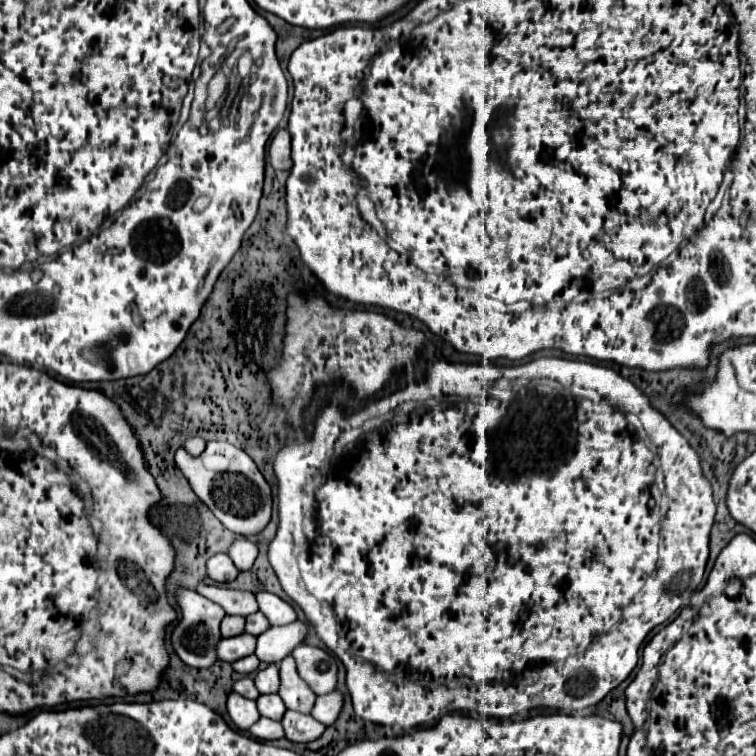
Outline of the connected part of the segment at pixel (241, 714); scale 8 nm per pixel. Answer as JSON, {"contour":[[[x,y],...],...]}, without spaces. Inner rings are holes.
{"contour":[[[230,693],[228,695],[226,707],[228,707],[228,715],[230,715],[232,723],[238,729],[242,729],[242,731],[250,729],[260,719],[256,703],[250,701],[250,699],[246,699],[246,697],[242,697],[242,695],[238,695],[238,693]]]}

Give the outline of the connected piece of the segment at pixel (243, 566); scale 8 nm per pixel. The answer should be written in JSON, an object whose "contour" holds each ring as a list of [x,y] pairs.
{"contour":[[[238,539],[228,549],[228,557],[234,561],[234,565],[240,571],[250,569],[254,559],[256,559],[256,555],[258,555],[258,547],[254,543],[250,543],[248,539]]]}

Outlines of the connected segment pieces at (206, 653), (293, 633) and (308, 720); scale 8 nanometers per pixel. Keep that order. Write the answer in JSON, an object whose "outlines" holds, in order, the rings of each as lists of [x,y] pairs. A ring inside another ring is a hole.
{"outlines":[[[[178,587],[176,589],[176,595],[174,595],[178,607],[180,607],[180,615],[182,619],[178,619],[172,627],[172,649],[176,651],[176,655],[190,667],[196,667],[196,669],[202,669],[202,667],[210,667],[214,661],[216,661],[216,655],[214,655],[214,647],[218,643],[220,637],[220,621],[222,617],[226,615],[222,611],[222,607],[218,607],[216,603],[208,601],[206,597],[198,595],[196,591],[192,589],[186,589],[186,587]]],[[[300,621],[282,627],[270,627],[262,635],[258,635],[254,655],[266,663],[278,663],[286,655],[290,655],[292,649],[304,641],[304,637],[306,637],[306,625]]],[[[286,711],[284,717],[282,717],[282,727],[284,727],[284,733],[286,733],[286,739],[294,741],[294,743],[308,743],[308,741],[314,741],[318,739],[326,725],[318,723],[312,715],[304,715],[304,713],[298,713],[298,711]]]]}

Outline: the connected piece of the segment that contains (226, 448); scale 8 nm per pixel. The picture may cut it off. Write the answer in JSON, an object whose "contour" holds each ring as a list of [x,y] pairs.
{"contour":[[[208,441],[202,457],[188,455],[182,447],[176,451],[176,465],[188,479],[198,499],[222,521],[226,529],[238,535],[260,533],[272,515],[272,493],[270,485],[258,471],[256,463],[228,441]]]}

